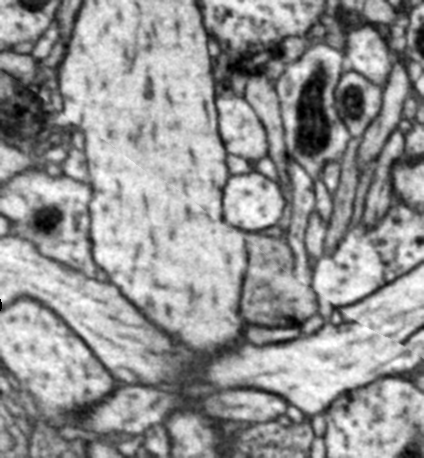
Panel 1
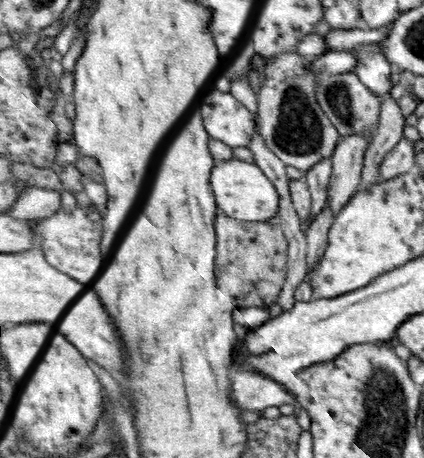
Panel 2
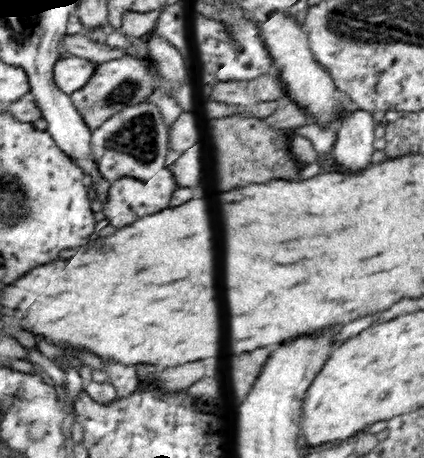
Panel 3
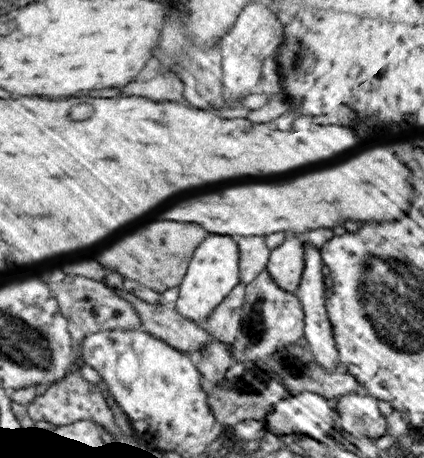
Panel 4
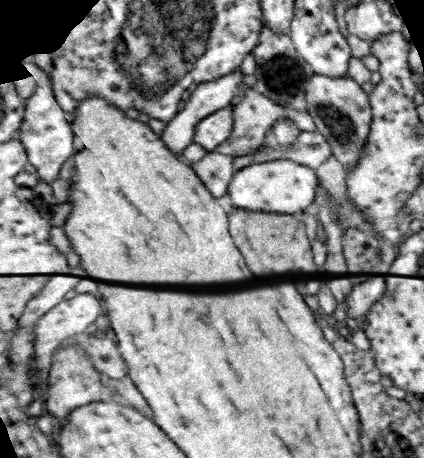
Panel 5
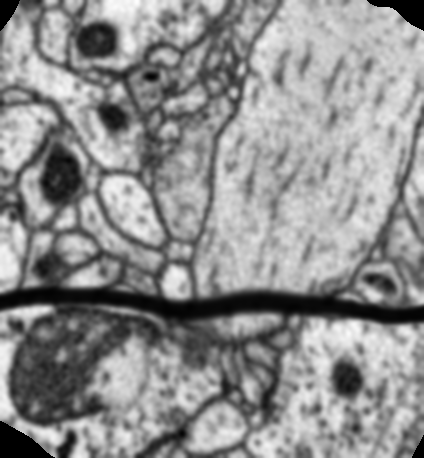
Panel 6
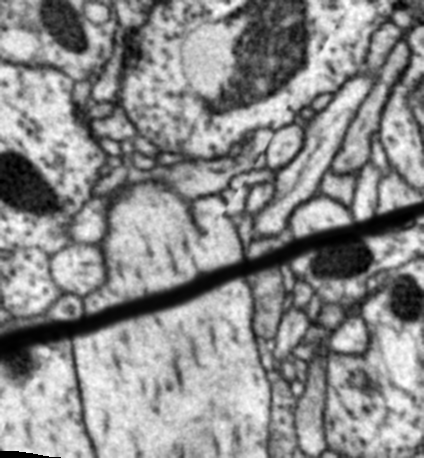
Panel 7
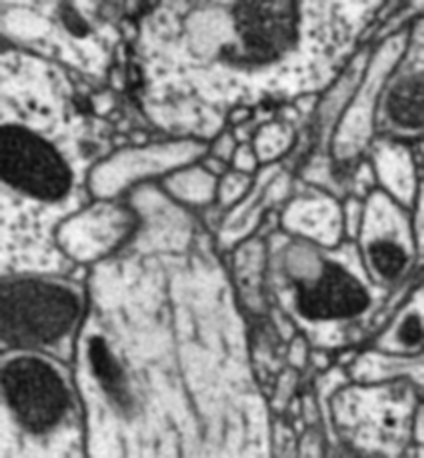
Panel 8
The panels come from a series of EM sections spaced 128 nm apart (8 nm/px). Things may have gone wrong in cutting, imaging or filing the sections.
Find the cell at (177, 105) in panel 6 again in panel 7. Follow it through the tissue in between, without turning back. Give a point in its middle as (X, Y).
(295, 325)

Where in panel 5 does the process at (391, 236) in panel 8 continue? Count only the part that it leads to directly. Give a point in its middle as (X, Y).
(343, 112)

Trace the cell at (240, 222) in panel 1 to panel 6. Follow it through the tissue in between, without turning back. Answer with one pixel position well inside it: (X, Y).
(128, 204)

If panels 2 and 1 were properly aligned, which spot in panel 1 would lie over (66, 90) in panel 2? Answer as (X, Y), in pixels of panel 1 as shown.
(58, 88)

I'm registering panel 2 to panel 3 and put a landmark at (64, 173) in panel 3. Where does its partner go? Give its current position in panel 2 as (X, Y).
(263, 61)

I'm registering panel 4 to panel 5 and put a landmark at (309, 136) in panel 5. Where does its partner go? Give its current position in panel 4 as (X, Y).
(225, 347)

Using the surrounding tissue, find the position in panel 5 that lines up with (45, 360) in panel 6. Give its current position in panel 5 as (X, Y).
(187, 6)

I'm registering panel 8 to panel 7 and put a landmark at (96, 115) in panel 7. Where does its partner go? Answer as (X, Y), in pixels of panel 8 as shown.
(96, 89)

